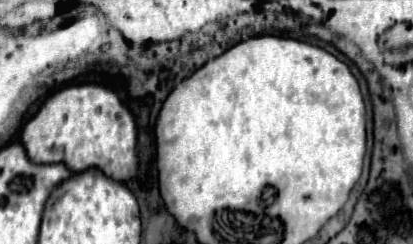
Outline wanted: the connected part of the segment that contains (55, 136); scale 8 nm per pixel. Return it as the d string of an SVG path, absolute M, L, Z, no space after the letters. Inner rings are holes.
M71 85L53 93L23 127L21 141L33 163L65 163L73 173L95 167L115 181L137 175L135 117L115 91L101 85Z

